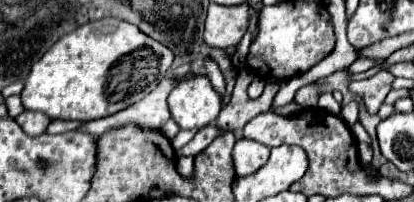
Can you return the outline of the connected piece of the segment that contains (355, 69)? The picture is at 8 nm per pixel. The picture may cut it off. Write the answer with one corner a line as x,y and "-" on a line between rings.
357,59
351,67
349,67
349,71
351,73
363,73
363,71
369,71
371,67
377,67
377,65
381,65
383,61
377,61
377,59

